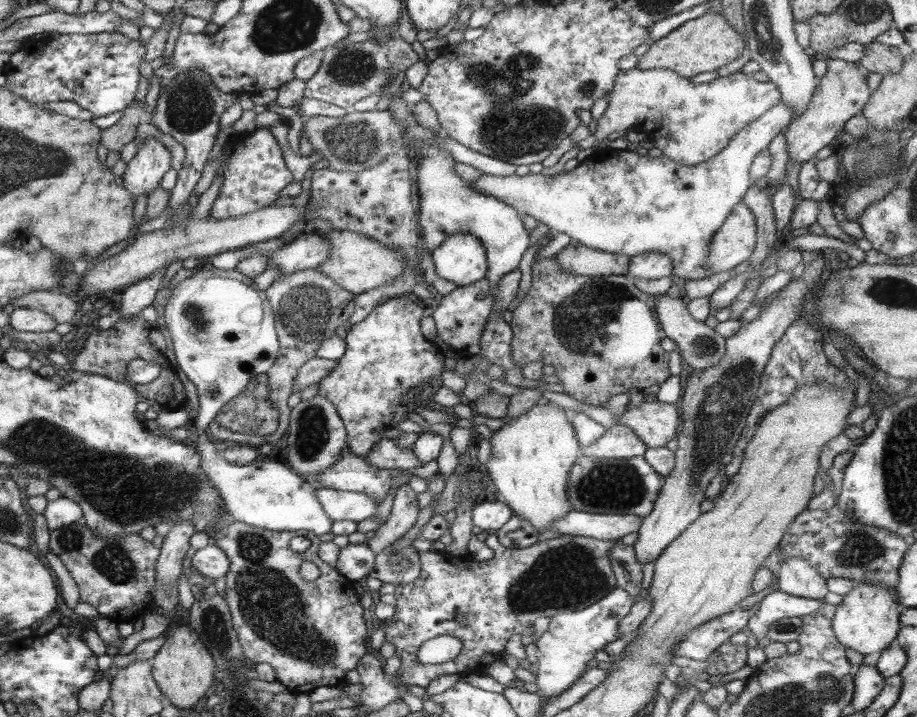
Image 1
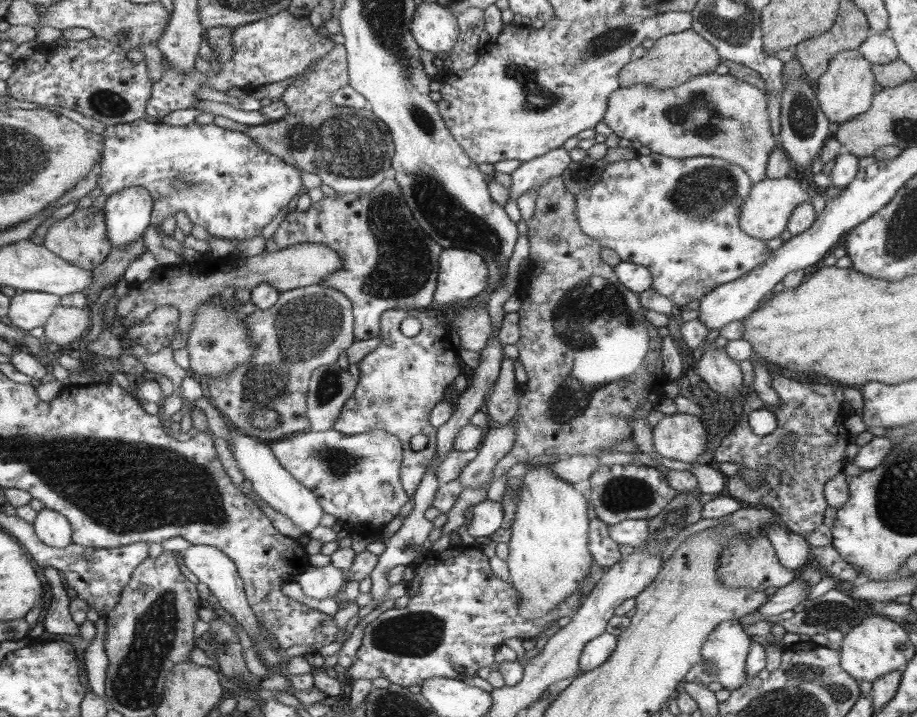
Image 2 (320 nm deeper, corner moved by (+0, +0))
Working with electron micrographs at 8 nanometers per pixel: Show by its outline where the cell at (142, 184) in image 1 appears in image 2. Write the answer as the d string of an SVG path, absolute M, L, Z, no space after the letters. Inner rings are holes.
M143 186L119 190L103 206L113 248L132 245L152 224L153 197Z

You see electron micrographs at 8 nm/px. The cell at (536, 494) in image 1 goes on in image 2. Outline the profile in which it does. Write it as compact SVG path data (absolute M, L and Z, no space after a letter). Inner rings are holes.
M550 464L530 468L516 493L516 513L508 543L510 582L517 590L521 618L541 618L565 602L586 584L592 566L596 566L589 549L587 500L582 493L558 479Z

